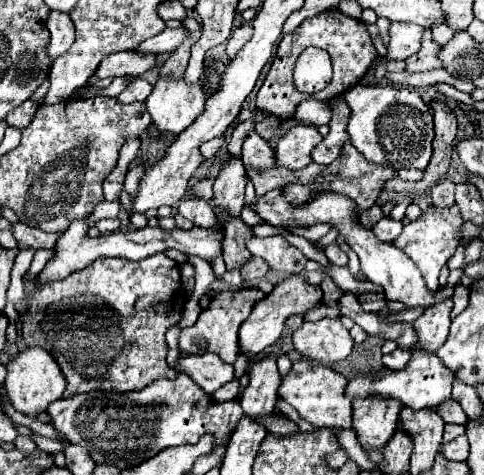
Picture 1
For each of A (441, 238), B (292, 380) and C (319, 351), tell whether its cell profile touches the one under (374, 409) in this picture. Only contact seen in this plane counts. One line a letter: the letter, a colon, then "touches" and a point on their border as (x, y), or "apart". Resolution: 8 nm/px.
A: apart
B: touches (351, 413)
C: apart

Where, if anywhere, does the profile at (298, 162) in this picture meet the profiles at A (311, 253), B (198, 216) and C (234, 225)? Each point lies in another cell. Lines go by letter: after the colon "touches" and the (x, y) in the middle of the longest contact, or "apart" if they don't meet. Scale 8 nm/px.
A: apart
B: apart
C: apart

